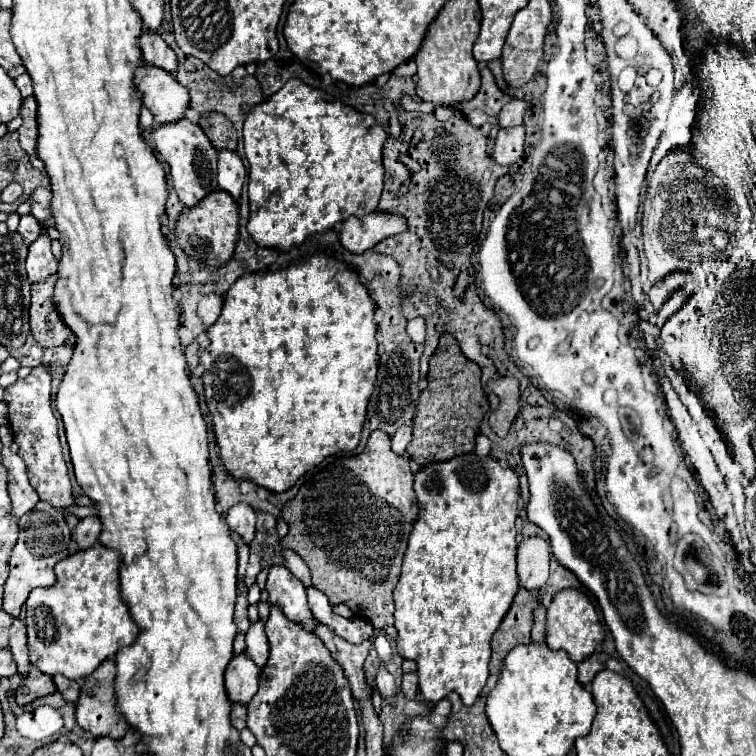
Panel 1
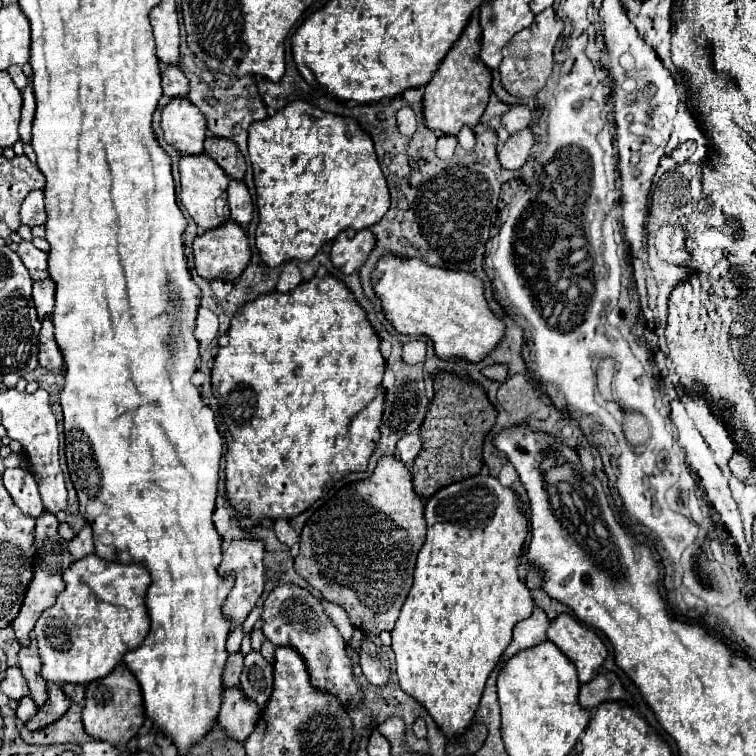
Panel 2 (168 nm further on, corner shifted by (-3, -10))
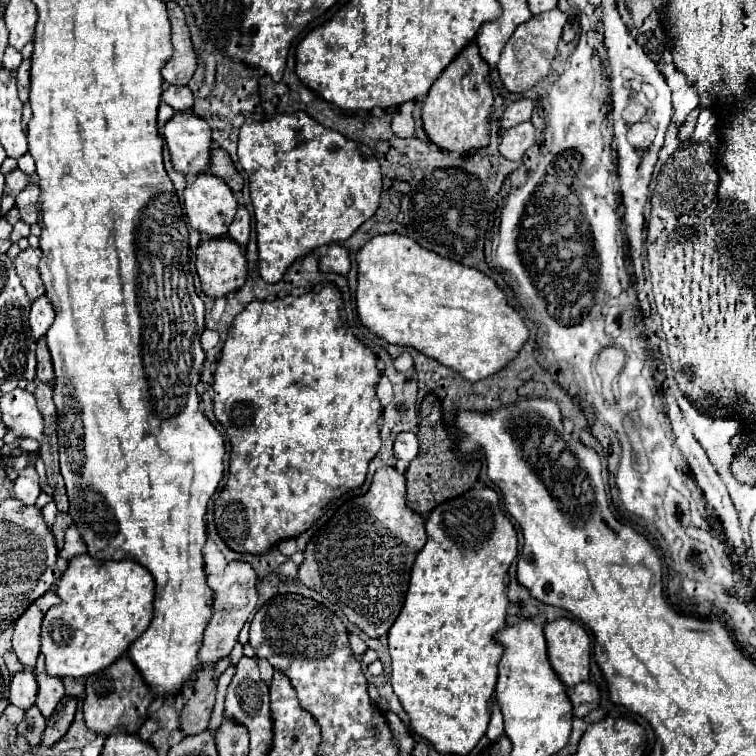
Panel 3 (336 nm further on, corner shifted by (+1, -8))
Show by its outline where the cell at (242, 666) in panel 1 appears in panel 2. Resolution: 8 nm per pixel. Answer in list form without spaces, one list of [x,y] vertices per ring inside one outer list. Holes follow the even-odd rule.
[[[239,686],[225,690],[219,712],[219,724],[227,730],[231,738],[245,742],[257,718],[259,718],[259,706],[255,706],[255,700],[247,700],[247,696],[243,696]]]

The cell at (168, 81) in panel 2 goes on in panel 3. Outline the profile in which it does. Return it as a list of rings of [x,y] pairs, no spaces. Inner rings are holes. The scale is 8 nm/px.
[[[167,86],[163,92],[163,102],[175,108],[175,112],[187,112],[193,108],[193,94],[187,86]]]

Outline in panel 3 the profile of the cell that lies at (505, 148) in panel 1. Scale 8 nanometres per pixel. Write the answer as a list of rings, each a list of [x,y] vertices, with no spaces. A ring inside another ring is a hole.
[[[521,122],[509,128],[499,144],[501,156],[507,160],[521,160],[523,154],[535,144],[535,128],[531,122]]]

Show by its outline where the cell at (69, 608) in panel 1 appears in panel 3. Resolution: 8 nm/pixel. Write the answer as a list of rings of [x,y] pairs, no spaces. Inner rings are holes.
[[[79,554],[71,558],[67,572],[61,576],[57,584],[57,596],[63,600],[61,604],[53,606],[43,620],[41,628],[41,652],[45,654],[45,668],[47,674],[59,678],[83,678],[91,676],[111,662],[115,662],[127,648],[147,630],[153,618],[153,596],[155,596],[155,582],[151,572],[133,560],[97,560],[89,554]]]

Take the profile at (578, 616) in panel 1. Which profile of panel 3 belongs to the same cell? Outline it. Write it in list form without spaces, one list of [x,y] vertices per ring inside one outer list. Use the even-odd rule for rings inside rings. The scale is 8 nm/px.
[[[559,618],[545,624],[547,656],[557,678],[567,686],[589,680],[591,640],[587,632],[569,618]]]

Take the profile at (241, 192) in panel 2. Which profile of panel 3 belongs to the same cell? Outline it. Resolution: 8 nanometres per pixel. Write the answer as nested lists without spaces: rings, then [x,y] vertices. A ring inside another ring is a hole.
[[[239,206],[239,208],[237,208],[237,216],[235,216],[233,224],[229,226],[229,238],[235,240],[239,246],[247,246],[249,232],[251,232],[249,222],[251,222],[249,212],[245,210],[245,206]]]

